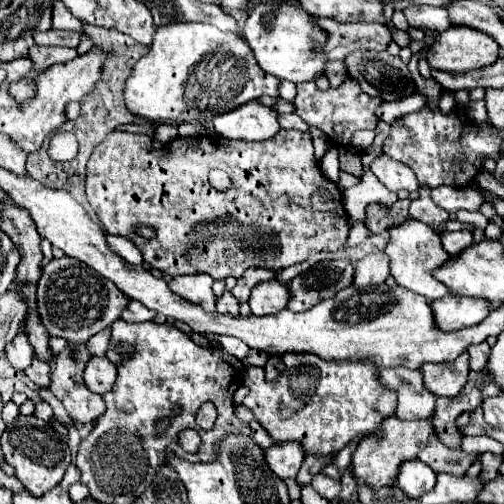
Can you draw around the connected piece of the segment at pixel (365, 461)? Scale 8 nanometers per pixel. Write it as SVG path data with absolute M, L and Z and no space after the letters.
M390 416L382 422L382 426L374 432L362 438L358 444L354 456L352 456L352 472L358 480L368 482L368 486L392 486L392 480L398 474L398 466L402 460L416 458L418 450L426 446L430 436L434 434L434 426L430 420L400 420L396 416Z

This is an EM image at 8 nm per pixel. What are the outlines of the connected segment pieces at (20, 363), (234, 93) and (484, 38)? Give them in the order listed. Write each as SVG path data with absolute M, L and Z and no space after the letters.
M16 334L14 340L6 346L4 352L6 352L10 364L18 370L26 370L32 364L32 358L34 358L34 350L32 350L26 334Z
M174 22L174 24L160 26L156 30L150 52L136 62L132 76L126 82L124 96L126 96L126 106L132 114L152 120L154 124L164 124L164 122L180 124L180 122L210 122L214 116L234 110L236 106L256 100L264 94L278 96L278 88L280 88L280 80L266 74L258 66L248 42L238 32L222 32L210 24Z
M452 24L436 36L436 42L428 52L428 62L438 70L468 72L494 64L498 60L498 52L498 42L488 34Z

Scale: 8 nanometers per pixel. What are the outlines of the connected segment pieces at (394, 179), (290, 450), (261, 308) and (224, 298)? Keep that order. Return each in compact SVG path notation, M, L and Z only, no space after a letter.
M380 154L378 158L374 158L370 164L370 170L392 192L418 190L418 182L414 178L414 172L408 166L402 166L400 162L394 162L386 154Z
M280 442L266 450L266 462L282 480L296 478L306 452L302 442Z
M278 280L258 282L250 294L250 308L254 314L278 314L286 308L290 298L290 290L286 284Z
M226 290L226 292L216 300L216 310L218 310L218 312L238 314L238 300L232 296L230 290Z

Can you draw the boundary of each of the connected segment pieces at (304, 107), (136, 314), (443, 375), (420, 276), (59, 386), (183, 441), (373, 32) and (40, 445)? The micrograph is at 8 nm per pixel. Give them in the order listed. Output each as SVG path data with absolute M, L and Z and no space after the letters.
M346 80L342 86L338 88L330 88L326 92L320 92L312 82L302 82L298 84L298 96L294 100L296 106L296 114L308 124L308 126L316 126L318 130L326 132L326 136L330 138L332 144L336 146L348 146L350 138L356 130L374 130L378 124L378 118L374 114L374 110L380 106L380 98L372 98L368 96L356 80Z
M130 300L130 306L122 312L122 320L124 322L148 322L148 320L152 320L156 316L156 312L152 312L152 310L148 310L146 306L142 306L140 302L134 302L134 300Z
M460 354L452 362L428 362L426 366L422 366L424 382L426 386L430 386L430 392L434 396L446 398L454 398L460 394L468 380L468 372L468 354Z
M404 220L402 224L398 226L392 226L388 228L388 244L384 248L386 256L390 258L390 268L392 268L392 276L396 278L396 282L416 294L422 294L426 298L432 300L438 300L442 298L444 294L448 294L446 286L442 286L430 272L438 266L442 266L442 262L446 262L450 256L446 254L446 250L442 248L442 242L440 242L440 236L430 228L426 226L424 222L420 220Z
M66 344L66 348L56 358L56 366L54 366L52 374L50 374L50 390L52 390L52 394L64 404L70 418L76 420L76 422L82 422L82 424L98 420L106 410L102 396L90 392L86 388L86 384L84 384L84 378L82 378L82 372L84 372L90 356L92 354L88 352L86 344Z
M184 430L182 436L180 436L180 446L182 446L186 452L194 452L194 450L198 450L198 446L200 446L200 438L198 438L198 434L196 434L194 430Z
M316 16L318 23L328 30L330 38L322 49L329 61L344 60L356 50L388 50L392 34L384 24L374 22L340 23Z
M18 416L18 420L8 426L2 434L2 450L8 464L16 468L16 478L34 496L44 496L48 490L60 484L66 468L70 466L70 448L66 438L50 428L44 420L36 416Z

